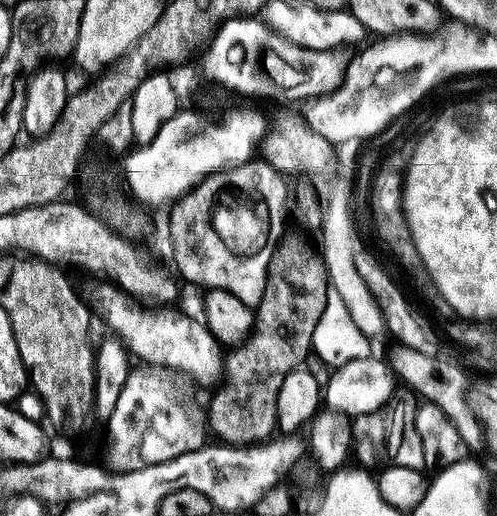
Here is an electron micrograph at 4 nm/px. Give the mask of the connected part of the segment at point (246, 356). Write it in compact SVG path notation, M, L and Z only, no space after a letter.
M287 237L285 241L279 245L274 252L274 258L270 262L270 269L266 275L266 287L264 288L264 296L260 300L260 304L254 310L254 328L250 332L249 338L245 342L241 342L238 346L233 347L225 355L224 358L224 382L226 390L222 390L210 402L210 426L208 422L208 430L215 434L217 441L222 444L262 444L267 441L275 433L278 417L276 416L276 396L280 396L280 384L284 384L284 376L288 376L288 372L299 369L303 365L304 359L311 353L312 343L314 340L314 328L320 320L320 312L324 312L324 304L326 303L326 295L328 293L328 281L325 264L322 255L317 249L314 250L308 246L305 249L298 248L298 242L294 238Z

